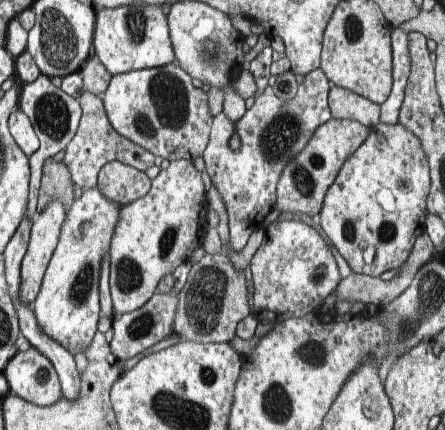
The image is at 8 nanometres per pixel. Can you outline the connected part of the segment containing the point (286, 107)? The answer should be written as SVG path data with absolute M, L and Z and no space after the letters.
M319 67L305 75L294 99L278 99L268 86L257 94L254 106L240 121L233 122L222 112L215 118L211 142L202 157L212 185L222 195L228 211L229 248L233 252L243 250L250 234L264 228L266 214L275 206L276 182L280 181L282 170L309 145L316 131L332 119L330 88L332 84Z

